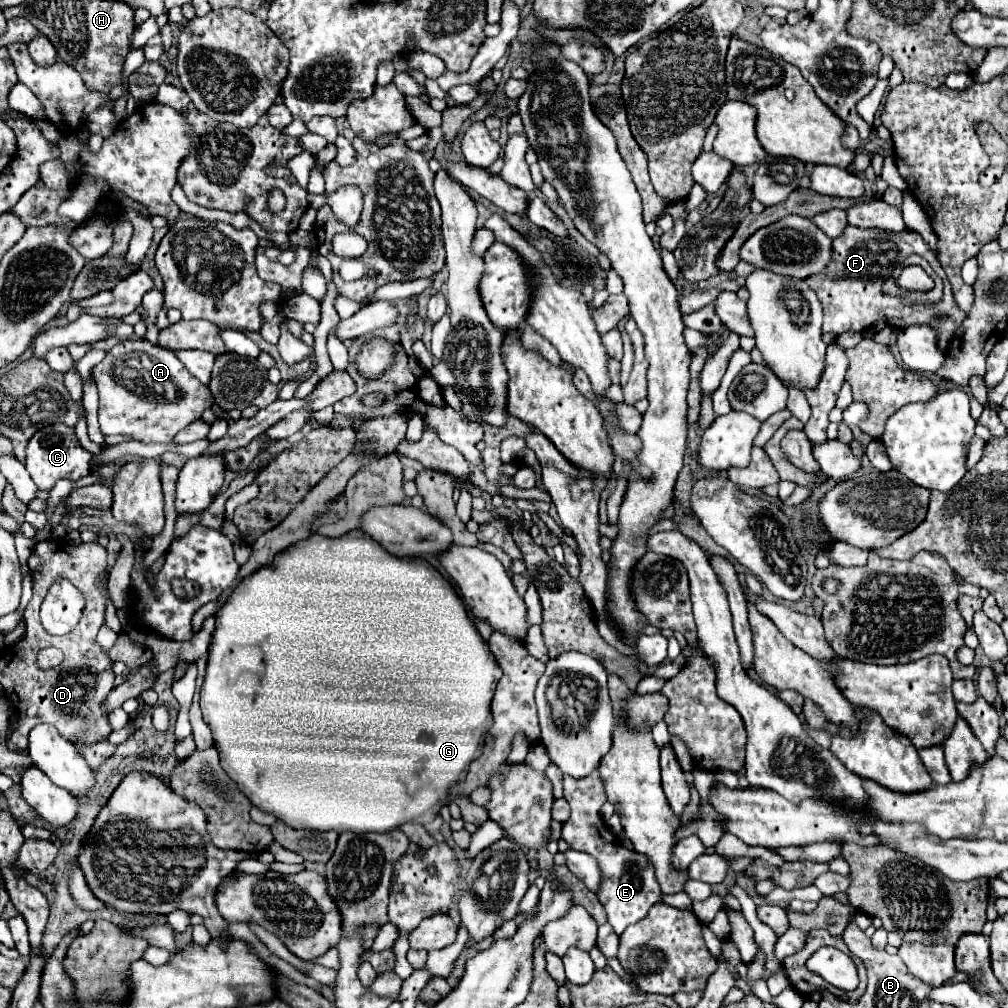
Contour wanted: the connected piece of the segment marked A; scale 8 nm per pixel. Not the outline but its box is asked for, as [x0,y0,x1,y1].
[94,338,214,444]

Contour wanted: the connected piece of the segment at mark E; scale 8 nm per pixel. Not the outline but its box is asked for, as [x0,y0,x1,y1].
[562,772,660,934]

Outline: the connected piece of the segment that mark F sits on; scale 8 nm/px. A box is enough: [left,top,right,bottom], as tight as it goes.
[808,226,966,350]

